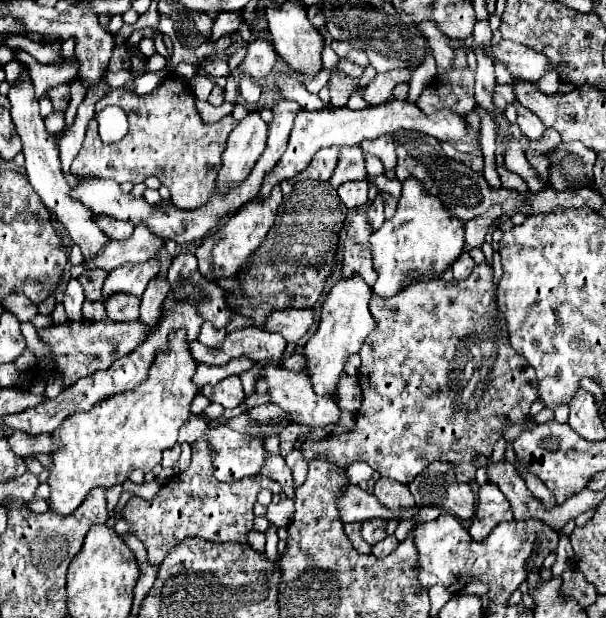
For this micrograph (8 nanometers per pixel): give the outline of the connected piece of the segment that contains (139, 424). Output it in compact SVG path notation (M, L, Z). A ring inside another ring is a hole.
M180 328L168 336L168 352L156 354L148 378L138 388L108 396L92 410L68 416L52 432L52 440L62 442L64 448L52 454L50 510L72 514L94 488L112 488L128 480L132 470L150 472L160 464L162 452L176 444L178 430L190 418L190 404L198 394L198 386L192 384L196 366L184 328Z

